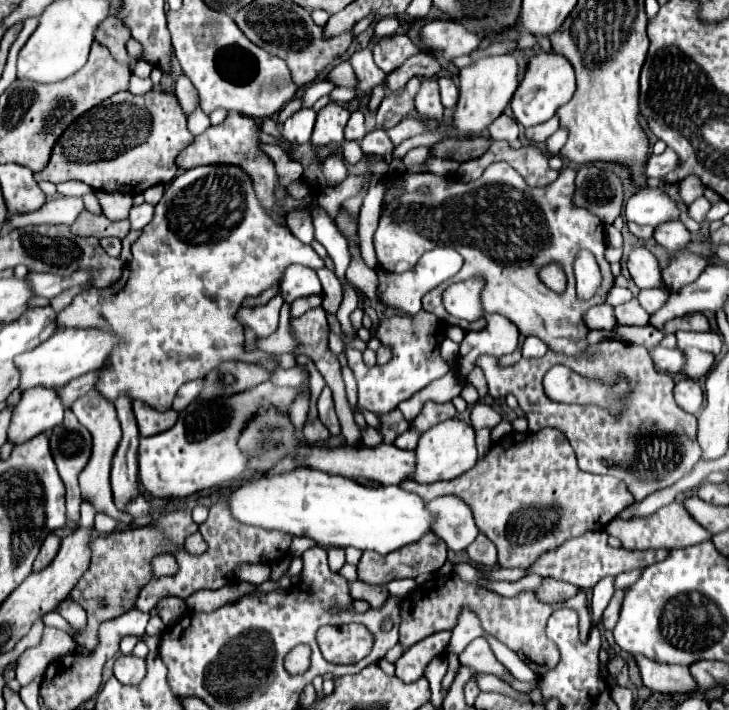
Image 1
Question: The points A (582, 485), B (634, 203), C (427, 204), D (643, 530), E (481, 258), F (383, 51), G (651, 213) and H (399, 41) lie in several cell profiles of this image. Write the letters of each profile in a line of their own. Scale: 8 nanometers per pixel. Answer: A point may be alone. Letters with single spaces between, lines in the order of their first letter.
A
B G
C E
D
F H

